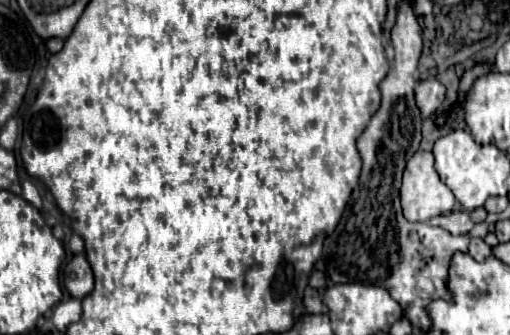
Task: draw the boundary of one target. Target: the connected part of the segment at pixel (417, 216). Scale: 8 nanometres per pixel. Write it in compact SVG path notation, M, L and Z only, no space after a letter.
M415 152L405 170L403 170L403 184L401 184L401 206L403 206L403 216L409 222L427 222L433 216L447 214L453 210L455 196L453 192L441 182L437 170L433 168L433 154L431 152Z

